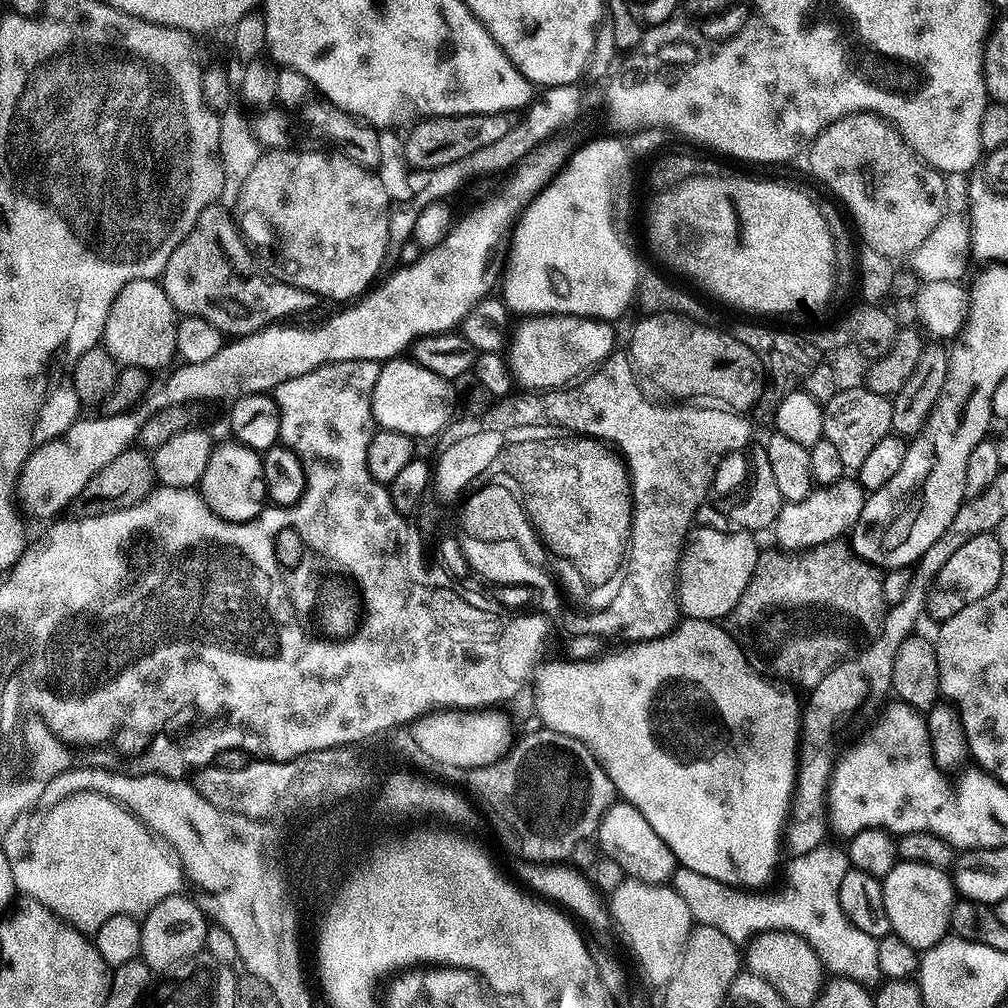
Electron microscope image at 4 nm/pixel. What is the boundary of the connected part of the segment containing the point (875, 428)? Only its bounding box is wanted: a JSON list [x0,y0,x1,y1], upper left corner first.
[822,386,892,474]

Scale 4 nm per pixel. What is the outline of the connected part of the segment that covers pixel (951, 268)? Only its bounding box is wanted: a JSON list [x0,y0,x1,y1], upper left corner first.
[910,172,971,281]

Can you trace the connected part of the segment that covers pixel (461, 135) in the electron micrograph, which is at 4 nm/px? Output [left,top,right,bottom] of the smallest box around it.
[404,112,513,171]

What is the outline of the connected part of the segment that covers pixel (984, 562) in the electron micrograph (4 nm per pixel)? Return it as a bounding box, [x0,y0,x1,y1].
[927,532,1006,622]

